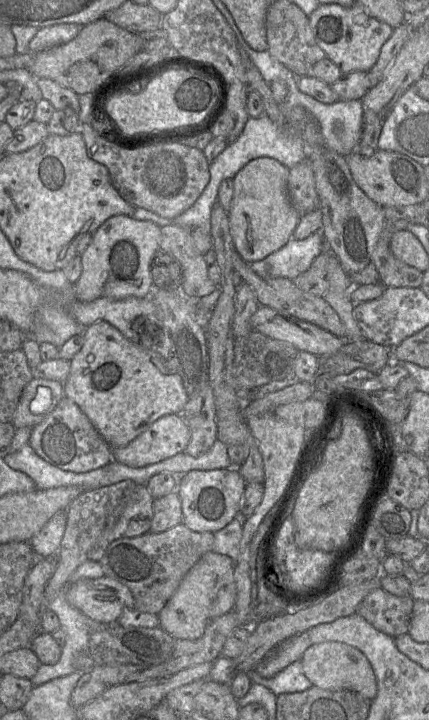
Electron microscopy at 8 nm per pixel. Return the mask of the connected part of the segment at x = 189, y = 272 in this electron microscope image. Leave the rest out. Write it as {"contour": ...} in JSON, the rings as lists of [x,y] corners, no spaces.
{"contour":[[[179,225],[160,227],[159,250],[173,256],[182,269],[181,292],[190,298],[202,298],[217,289],[209,279],[204,256],[193,247],[191,229]]]}

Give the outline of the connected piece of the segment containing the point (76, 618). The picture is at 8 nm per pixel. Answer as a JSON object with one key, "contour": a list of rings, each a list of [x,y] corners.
{"contour":[[[65,587],[47,603],[47,610],[57,615],[59,628],[65,633],[65,643],[62,646],[61,657],[55,665],[40,665],[31,679],[33,687],[77,672],[75,658],[80,653],[88,653],[90,636],[101,630],[115,628],[90,619],[72,606],[66,598]]]}

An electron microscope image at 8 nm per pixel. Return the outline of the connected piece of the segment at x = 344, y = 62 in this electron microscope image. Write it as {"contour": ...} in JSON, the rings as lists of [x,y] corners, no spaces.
{"contour":[[[357,2],[349,7],[319,4],[308,19],[316,43],[343,74],[353,71],[368,72],[393,31],[388,24],[370,16]]]}

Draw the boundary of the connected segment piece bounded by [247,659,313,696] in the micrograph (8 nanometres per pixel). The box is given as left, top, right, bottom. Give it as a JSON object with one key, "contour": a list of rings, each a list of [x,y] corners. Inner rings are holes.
{"contour":[[[301,659],[293,662],[272,678],[260,676],[255,669],[247,673],[252,683],[266,687],[276,696],[302,692],[313,686],[303,672]]]}

